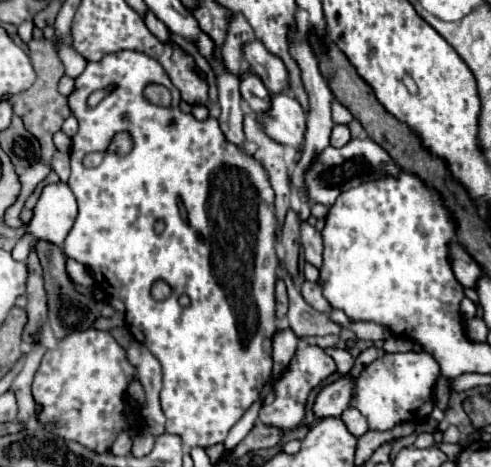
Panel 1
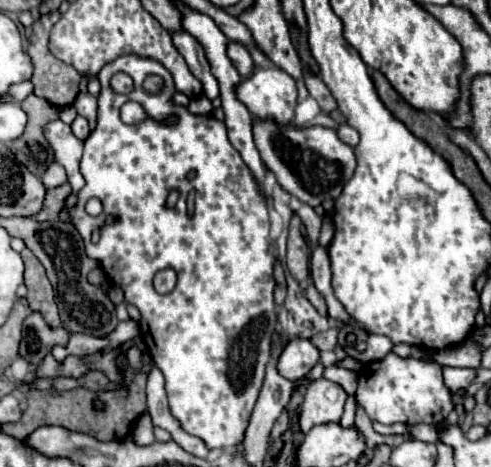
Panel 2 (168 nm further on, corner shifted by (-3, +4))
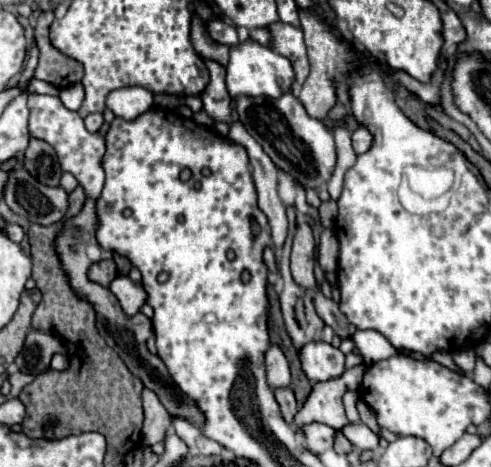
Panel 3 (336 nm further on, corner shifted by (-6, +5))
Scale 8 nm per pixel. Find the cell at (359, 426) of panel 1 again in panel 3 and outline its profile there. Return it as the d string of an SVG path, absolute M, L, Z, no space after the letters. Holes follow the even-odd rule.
M348 424L342 428L342 434L362 450L378 450L378 436L366 424Z

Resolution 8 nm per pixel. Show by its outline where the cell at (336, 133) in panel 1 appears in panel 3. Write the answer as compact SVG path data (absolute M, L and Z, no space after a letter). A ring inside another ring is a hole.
M356 128L352 132L352 146L354 146L356 154L366 152L370 148L370 144L372 144L372 136L370 136L370 132L366 128Z

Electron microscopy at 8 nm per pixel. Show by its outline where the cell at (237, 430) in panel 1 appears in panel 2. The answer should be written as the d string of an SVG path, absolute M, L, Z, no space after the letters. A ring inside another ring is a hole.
M293 339L283 349L277 369L285 379L299 379L319 363L319 349L309 339Z

